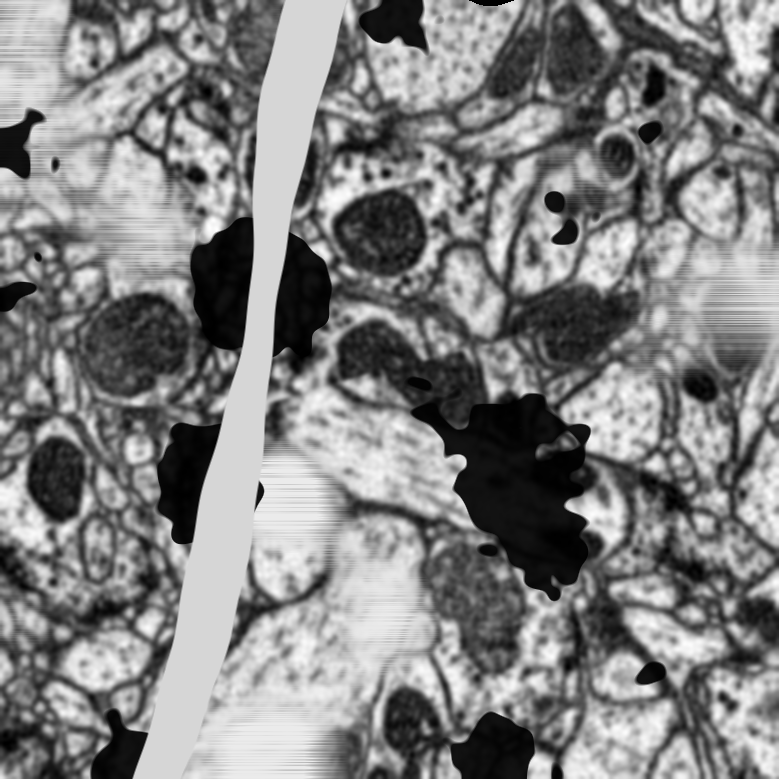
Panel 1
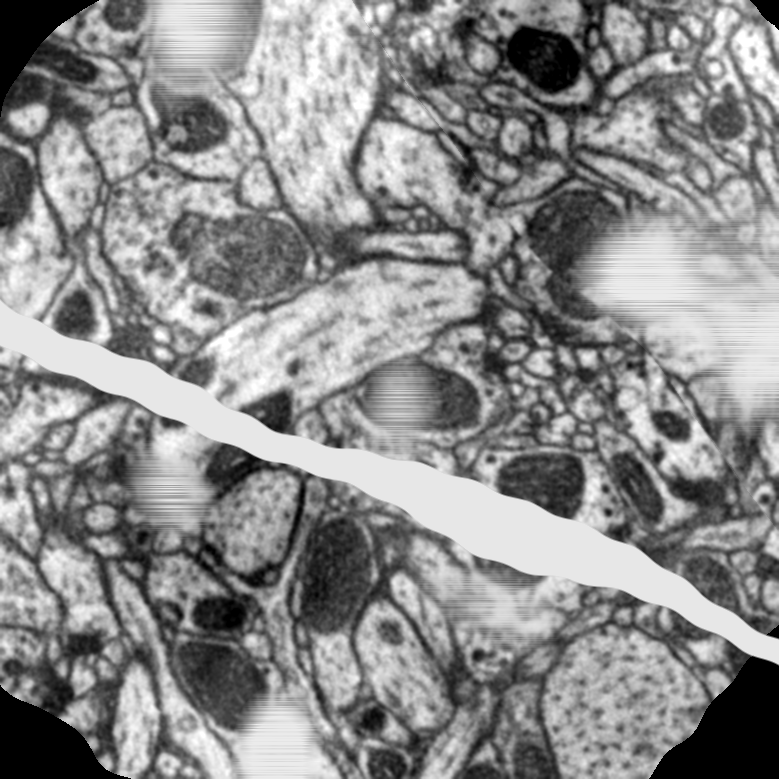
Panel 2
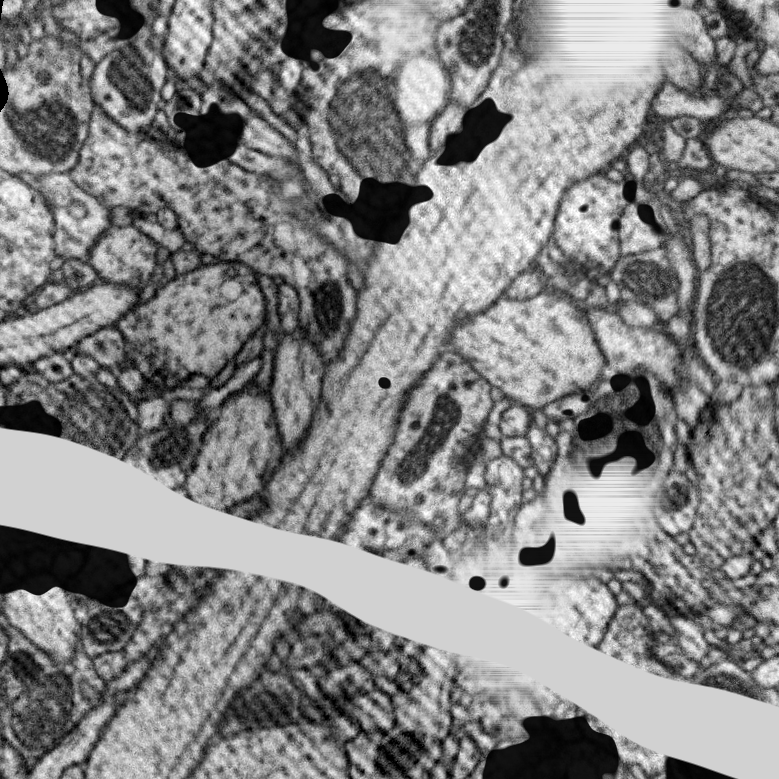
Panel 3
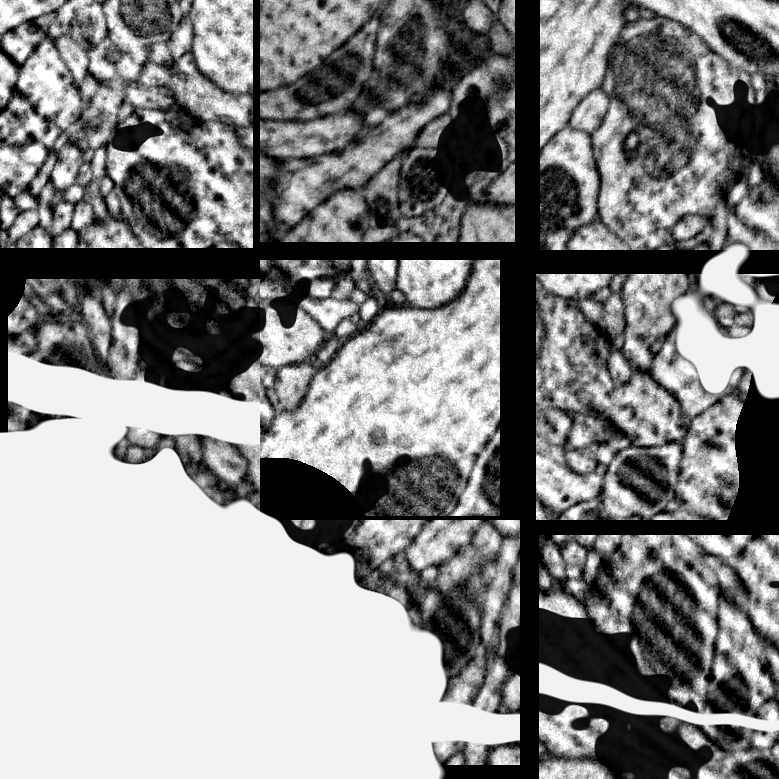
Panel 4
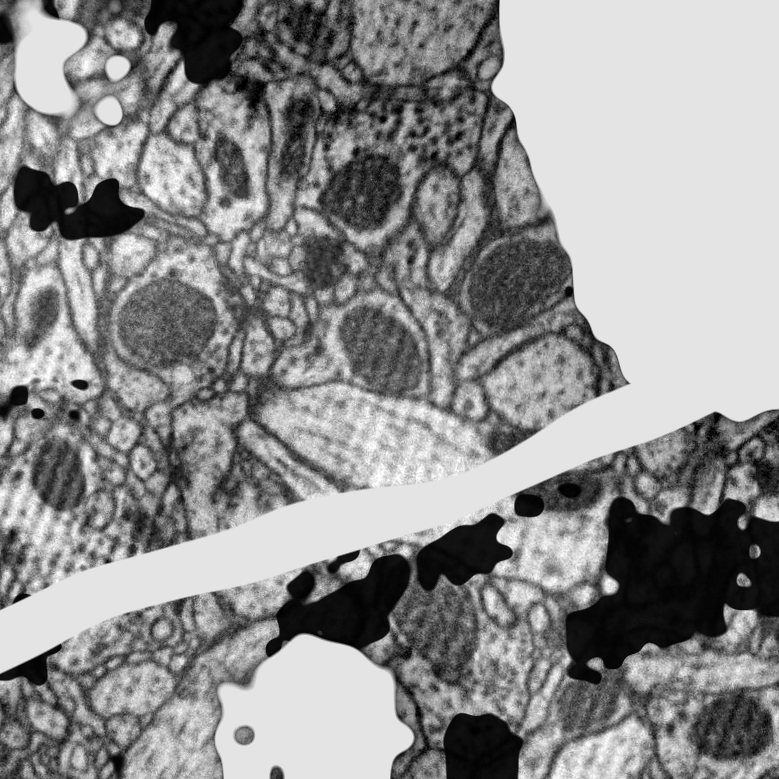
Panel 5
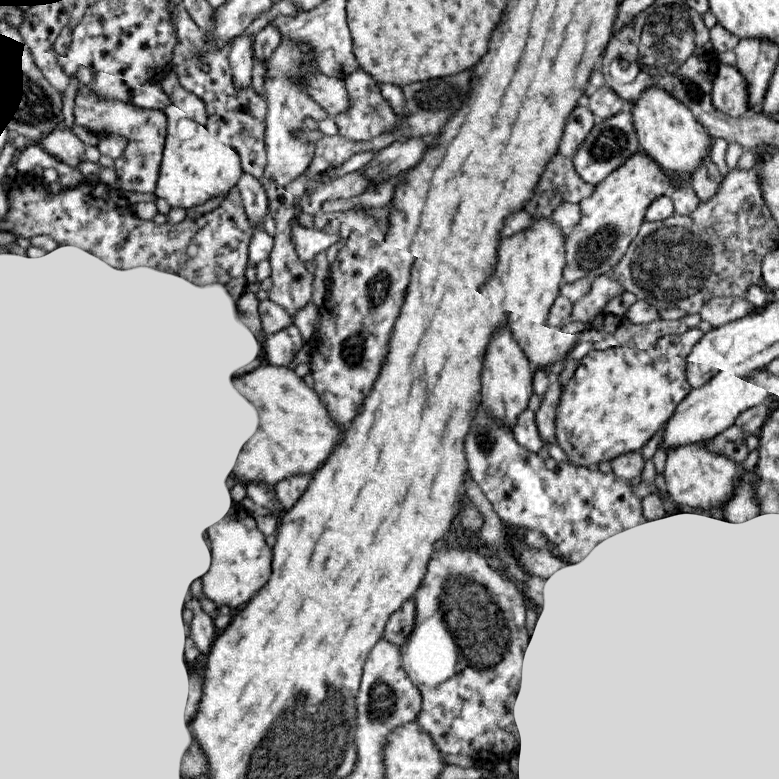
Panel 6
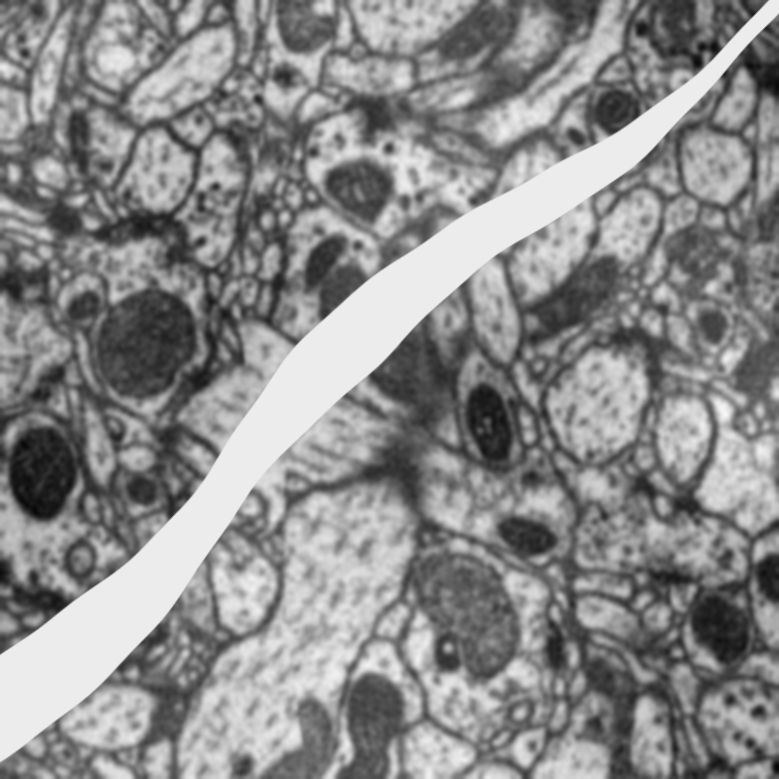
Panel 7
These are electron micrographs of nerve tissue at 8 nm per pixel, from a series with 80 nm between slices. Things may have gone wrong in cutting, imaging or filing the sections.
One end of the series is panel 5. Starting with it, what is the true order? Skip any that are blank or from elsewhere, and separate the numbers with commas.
5, 2, 1, 4, 7, 3, 6

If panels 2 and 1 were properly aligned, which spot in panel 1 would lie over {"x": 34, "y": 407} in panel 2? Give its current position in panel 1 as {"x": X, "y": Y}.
{"x": 689, "y": 654}

